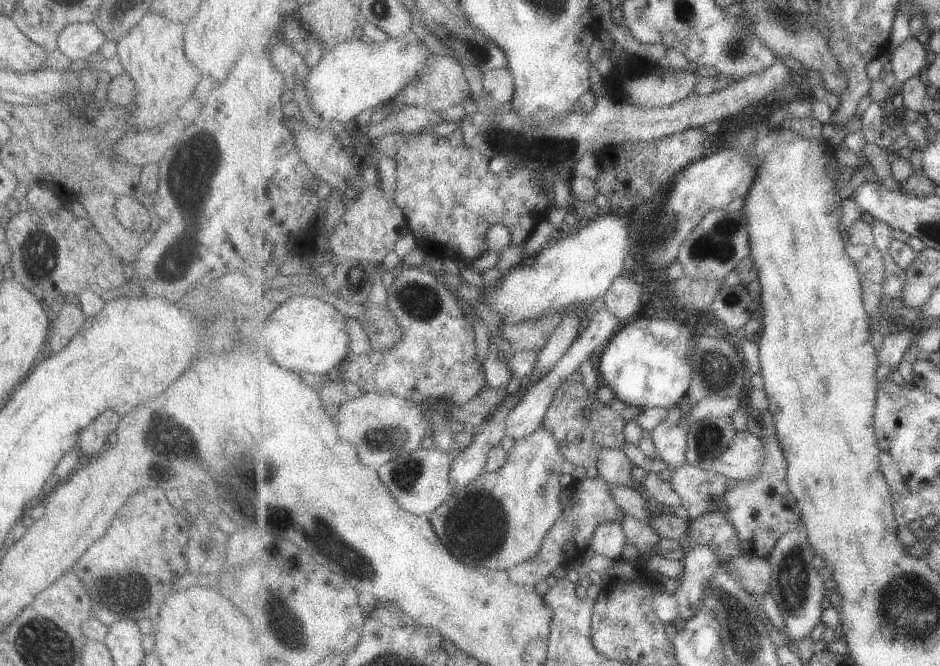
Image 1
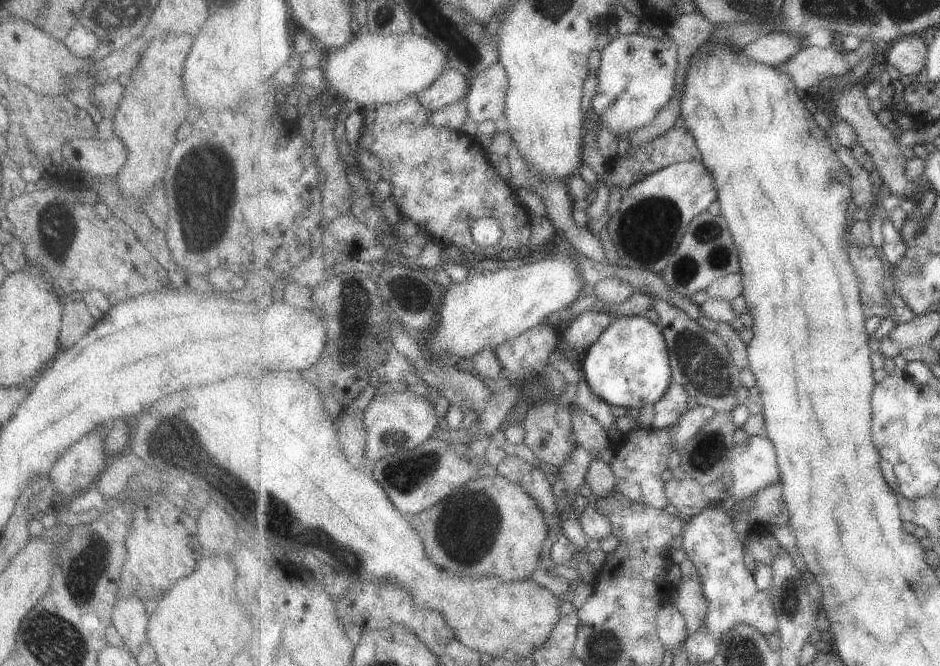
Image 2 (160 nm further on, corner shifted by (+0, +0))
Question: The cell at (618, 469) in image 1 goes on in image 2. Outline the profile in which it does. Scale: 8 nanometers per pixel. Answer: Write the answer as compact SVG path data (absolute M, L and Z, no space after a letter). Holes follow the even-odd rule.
M573 407L572 421L572 430L577 443L589 450L593 458L599 456L602 448L613 446L609 436L607 436L607 432L603 430L603 426L599 424L599 420L595 416L591 416L591 414L588 414L579 407Z

